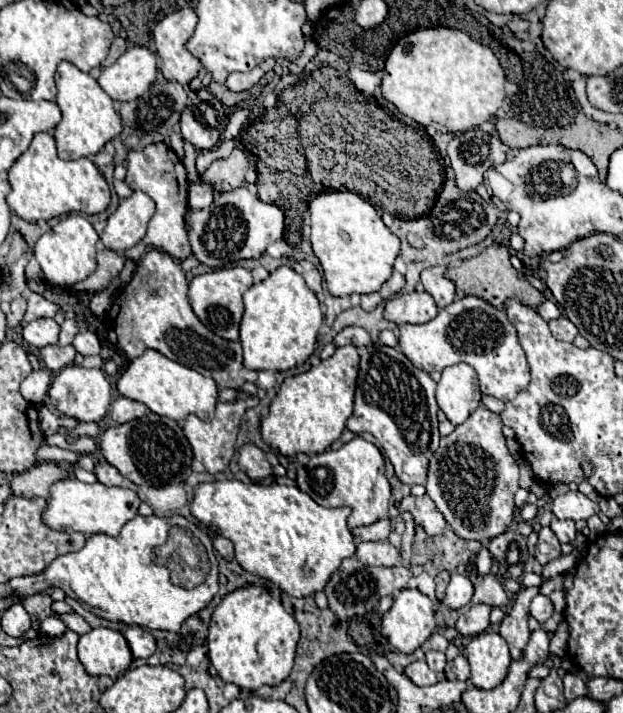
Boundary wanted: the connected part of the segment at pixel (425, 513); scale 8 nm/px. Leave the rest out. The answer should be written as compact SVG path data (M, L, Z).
M425 494L421 498L415 498L415 496L407 496L401 500L399 504L401 510L405 512L411 512L415 522L423 526L423 530L429 534L429 536L439 536L445 532L447 528L447 522L443 518L443 514L437 510L435 502Z

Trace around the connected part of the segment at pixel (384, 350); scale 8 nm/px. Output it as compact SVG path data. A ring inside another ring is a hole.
M371 344L361 348L361 364L357 376L357 392L355 392L355 410L347 420L347 428L355 434L371 434L383 446L385 456L395 466L395 474L401 482L425 484L427 466L431 454L439 446L439 430L437 430L437 402L435 402L435 382L431 376L411 364L411 360L401 352L399 346L389 348L385 344Z

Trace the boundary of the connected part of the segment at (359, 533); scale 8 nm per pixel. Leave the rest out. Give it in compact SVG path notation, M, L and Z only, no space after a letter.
M383 518L383 520L377 520L377 522L369 524L369 526L361 526L361 528L353 528L353 530L351 530L355 542L365 542L365 540L387 540L389 532L391 532L389 518Z

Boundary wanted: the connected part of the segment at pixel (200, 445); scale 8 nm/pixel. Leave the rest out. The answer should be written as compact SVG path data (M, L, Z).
M256 396L248 397L246 400L235 400L235 402L217 402L215 418L209 420L209 422L197 418L195 414L187 416L187 420L183 424L185 436L187 436L187 440L189 440L191 448L193 448L193 456L205 466L207 472L217 474L231 462L231 458L235 454L235 438L237 438L241 416L245 414L247 408L256 406L258 403L259 398Z

